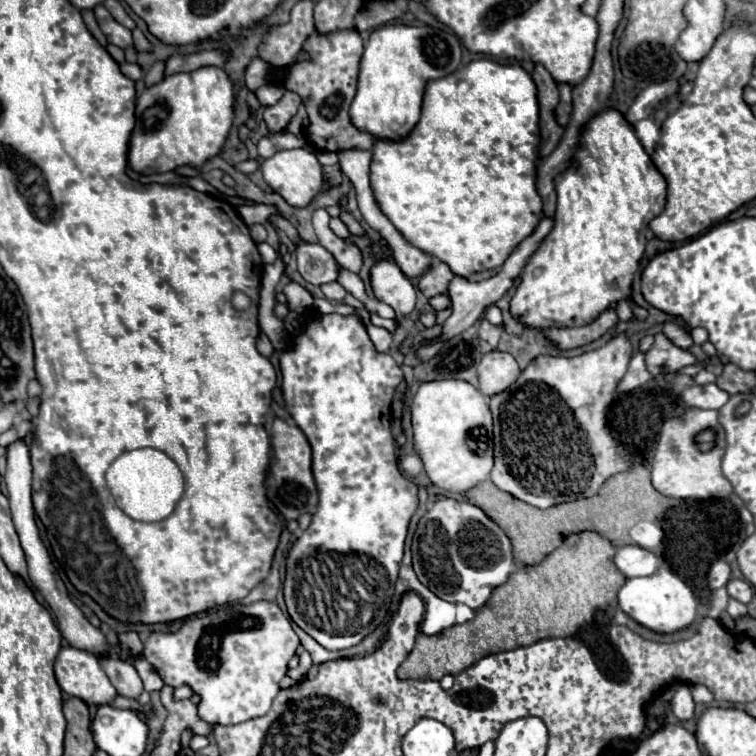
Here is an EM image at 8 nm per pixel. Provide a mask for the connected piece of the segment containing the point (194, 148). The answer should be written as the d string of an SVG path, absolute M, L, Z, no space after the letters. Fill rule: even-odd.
M199 67L191 73L173 73L163 77L157 85L147 87L143 95L137 99L137 111L135 111L137 125L133 129L129 145L131 169L143 175L151 175L151 173L173 171L179 165L203 167L205 161L215 157L227 141L235 115L233 105L235 105L233 83L221 67Z

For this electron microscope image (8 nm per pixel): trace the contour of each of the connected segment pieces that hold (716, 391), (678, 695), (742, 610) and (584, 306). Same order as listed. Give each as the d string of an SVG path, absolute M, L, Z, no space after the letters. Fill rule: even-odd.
M691 385L683 389L681 401L685 407L721 409L729 401L729 393L719 389L717 385Z
M679 685L679 689L675 691L675 695L671 699L671 711L681 723L693 719L693 715L695 715L695 701L693 701L687 685Z
M729 599L729 603L727 603L727 613L729 613L733 619L739 619L741 615L747 615L747 605L743 605L743 603L737 601L737 599Z
M603 109L595 113L579 131L579 145L573 153L571 167L555 177L557 211L553 215L553 229L529 257L521 285L513 297L513 315L535 329L545 327L577 327L597 319L609 303L617 303L619 319L631 321L633 311L627 303L631 295L633 275L645 249L645 231L653 217L665 207L667 183L655 169L651 157L645 153L631 123L617 109Z

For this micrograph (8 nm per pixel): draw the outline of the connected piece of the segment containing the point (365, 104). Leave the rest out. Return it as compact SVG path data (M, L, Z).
M383 25L375 27L365 43L359 65L357 95L351 103L351 121L375 139L401 139L419 121L425 83L453 73L461 63L459 39L441 27Z

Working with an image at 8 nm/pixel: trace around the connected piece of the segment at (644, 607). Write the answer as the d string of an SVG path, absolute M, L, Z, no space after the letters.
M667 567L657 569L651 577L633 577L627 579L619 589L619 607L637 623L649 627L657 633L673 633L681 627L693 623L697 613L697 599L687 583Z

